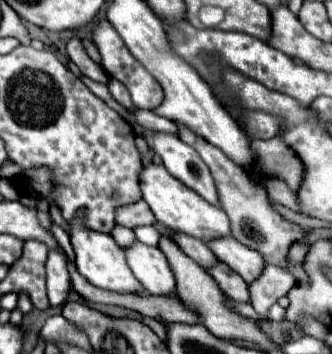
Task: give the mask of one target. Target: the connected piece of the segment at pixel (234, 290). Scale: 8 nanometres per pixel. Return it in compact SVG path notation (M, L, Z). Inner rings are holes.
M215 263L213 267L207 269L207 273L213 277L213 281L219 285L219 289L233 297L235 301L245 301L249 303L249 291L247 291L247 283L235 273L231 271L227 265L223 263Z

